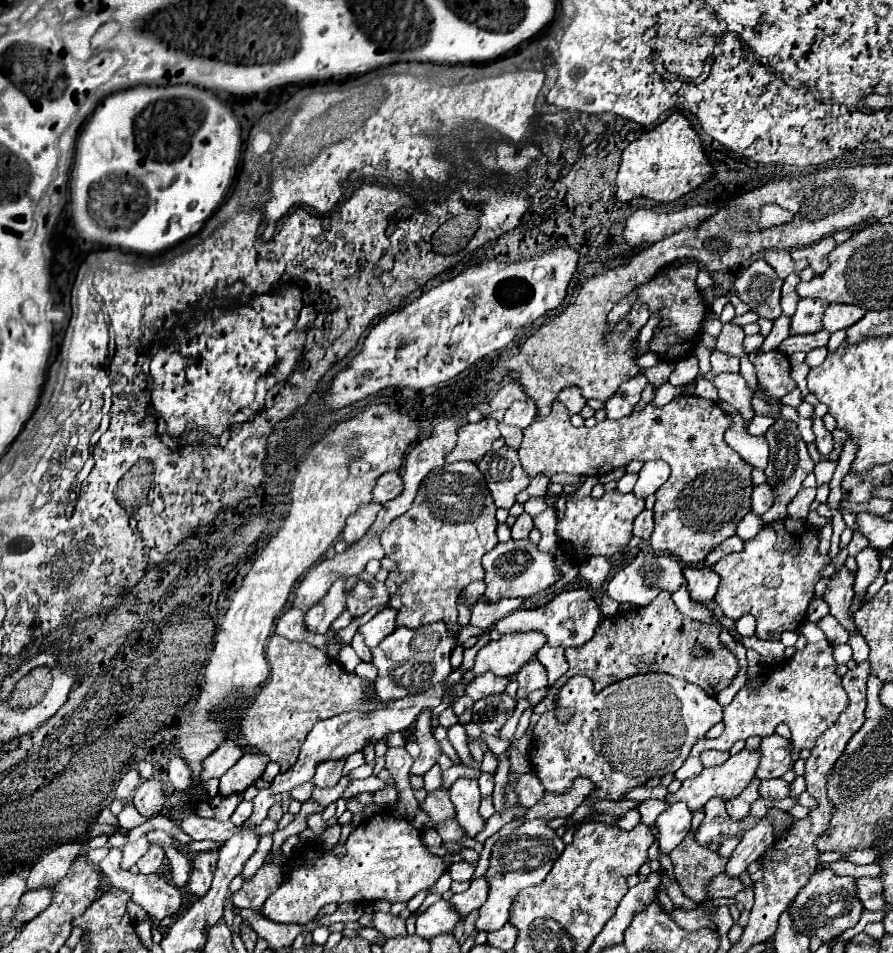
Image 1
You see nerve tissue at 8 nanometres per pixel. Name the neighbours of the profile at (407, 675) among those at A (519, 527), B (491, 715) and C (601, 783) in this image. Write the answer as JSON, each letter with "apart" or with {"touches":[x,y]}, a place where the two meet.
{"A":"apart","B":"apart","C":"apart"}

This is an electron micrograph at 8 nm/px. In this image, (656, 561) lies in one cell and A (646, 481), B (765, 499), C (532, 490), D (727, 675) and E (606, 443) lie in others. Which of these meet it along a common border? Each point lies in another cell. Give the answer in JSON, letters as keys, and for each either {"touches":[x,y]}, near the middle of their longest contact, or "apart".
{"A":"apart","B":"apart","C":"apart","D":{"touches":[655,598]},"E":{"touches":[667,554]}}

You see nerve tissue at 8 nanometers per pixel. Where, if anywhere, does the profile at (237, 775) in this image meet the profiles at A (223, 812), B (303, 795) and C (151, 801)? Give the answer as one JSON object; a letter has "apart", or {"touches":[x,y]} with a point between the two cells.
{"A":{"touches":[230,794]},"B":"apart","C":"apart"}

